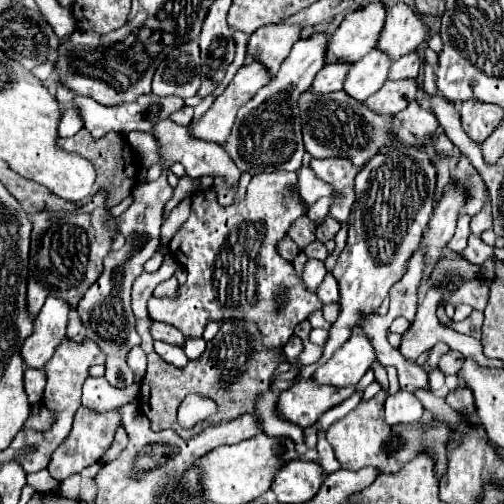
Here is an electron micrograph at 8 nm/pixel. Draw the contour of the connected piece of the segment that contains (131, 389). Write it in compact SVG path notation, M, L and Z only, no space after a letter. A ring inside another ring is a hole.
M88 377L84 383L82 405L94 411L110 411L127 403L138 403L140 385L137 383L123 389L114 389L104 377Z

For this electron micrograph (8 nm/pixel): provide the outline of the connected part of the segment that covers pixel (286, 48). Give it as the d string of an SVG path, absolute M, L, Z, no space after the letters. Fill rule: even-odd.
M270 25L254 31L246 45L244 63L262 63L266 71L274 77L280 63L290 55L292 45L300 39L300 27L296 25Z

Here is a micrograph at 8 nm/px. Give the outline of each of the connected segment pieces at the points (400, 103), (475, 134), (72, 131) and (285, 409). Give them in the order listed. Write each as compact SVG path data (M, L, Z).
M416 79L386 81L378 93L364 101L364 105L378 115L396 115L416 97L416 91L418 91Z
M466 101L460 105L460 123L466 135L474 143L484 143L490 131L502 121L502 109L498 105L488 105L480 101Z
M66 107L62 119L60 119L60 137L72 137L82 129L82 117L78 115L78 111L74 111L74 107Z
M302 379L278 395L278 415L306 429L314 425L324 411L342 403L352 393L354 387L316 385L310 379Z

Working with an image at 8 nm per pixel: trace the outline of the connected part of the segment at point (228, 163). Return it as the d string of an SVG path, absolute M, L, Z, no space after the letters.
M166 119L166 123L156 123L154 129L150 131L154 133L154 137L158 137L158 151L162 151L162 163L154 163L154 167L148 169L148 181L154 181L160 177L160 173L168 167L172 167L174 163L182 163L186 169L186 175L192 179L198 177L222 177L226 181L228 187L234 187L240 181L240 171L238 167L232 163L232 159L226 155L226 151L222 151L216 143L206 143L200 139L192 139L186 131L186 127L176 125L174 121Z

